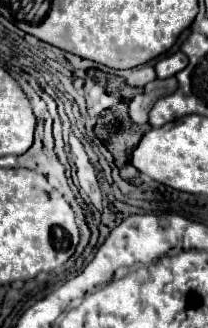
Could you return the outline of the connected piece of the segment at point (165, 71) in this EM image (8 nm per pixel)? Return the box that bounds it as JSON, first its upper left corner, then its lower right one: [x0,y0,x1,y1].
[155,51,187,79]

